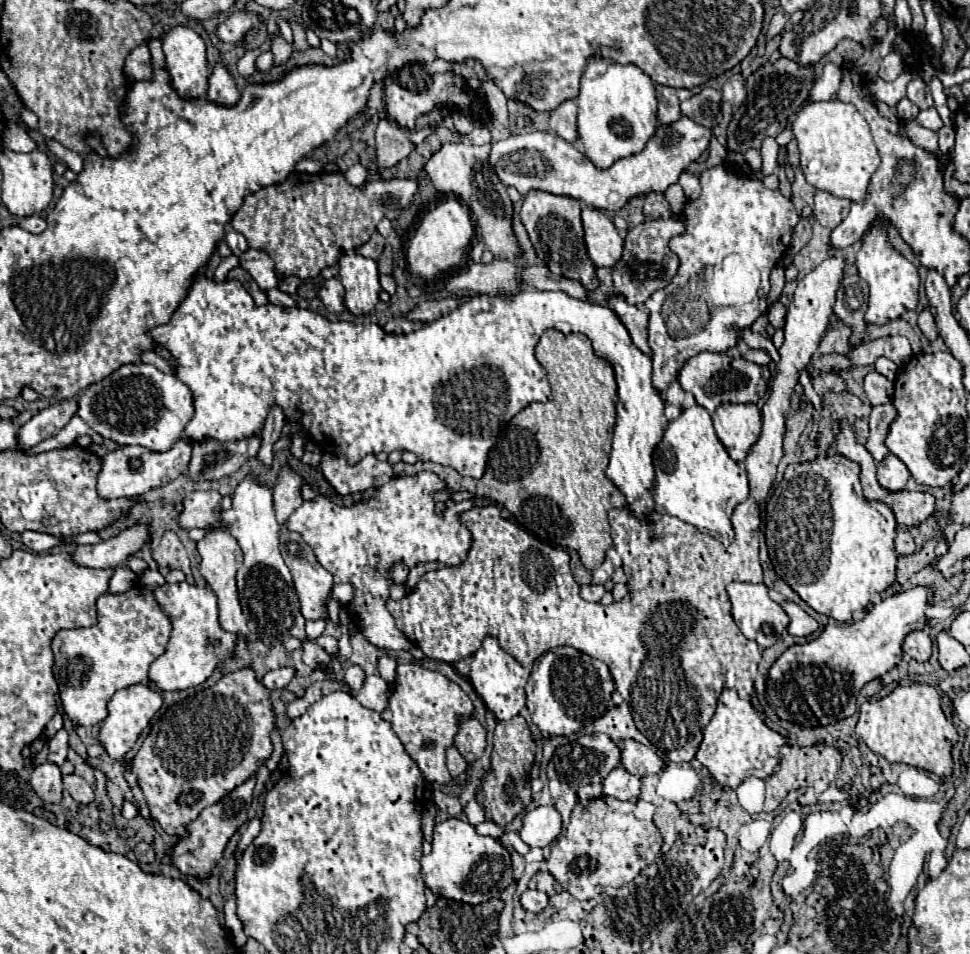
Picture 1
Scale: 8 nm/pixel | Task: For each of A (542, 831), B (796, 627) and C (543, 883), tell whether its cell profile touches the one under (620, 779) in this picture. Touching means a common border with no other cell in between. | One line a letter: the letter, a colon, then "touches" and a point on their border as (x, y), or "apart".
A: apart
B: apart
C: apart

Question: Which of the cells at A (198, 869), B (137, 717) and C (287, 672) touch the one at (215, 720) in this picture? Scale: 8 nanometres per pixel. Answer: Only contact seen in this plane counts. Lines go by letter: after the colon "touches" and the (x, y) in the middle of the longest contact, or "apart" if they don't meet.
A: touches (214, 803)
B: touches (142, 791)
C: touches (264, 686)

